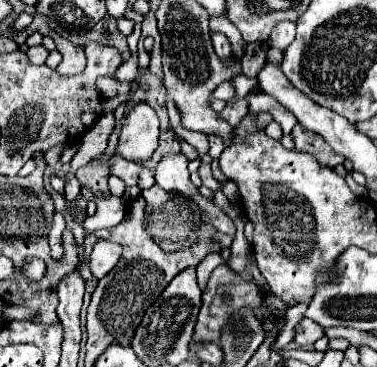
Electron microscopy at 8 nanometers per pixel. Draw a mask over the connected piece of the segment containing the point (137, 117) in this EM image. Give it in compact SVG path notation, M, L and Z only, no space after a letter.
M135 104L127 114L119 142L113 154L129 160L129 162L147 162L157 150L159 140L159 120L155 110L149 104Z

